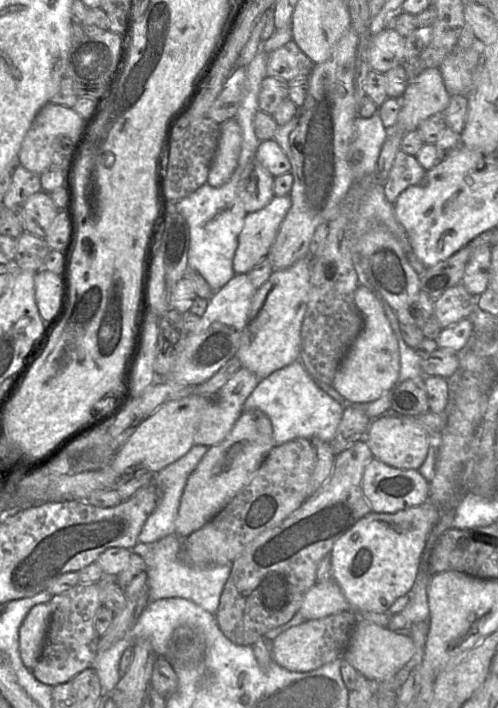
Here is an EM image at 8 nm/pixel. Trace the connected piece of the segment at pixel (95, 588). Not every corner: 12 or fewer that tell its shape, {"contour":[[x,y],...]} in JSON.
{"contour":[[116,576],[55,595],[31,671],[55,687],[92,667],[94,617]]}

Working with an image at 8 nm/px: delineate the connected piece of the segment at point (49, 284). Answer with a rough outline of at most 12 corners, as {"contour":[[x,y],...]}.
{"contour":[[35,274],[35,300],[44,321],[59,308],[60,276]]}

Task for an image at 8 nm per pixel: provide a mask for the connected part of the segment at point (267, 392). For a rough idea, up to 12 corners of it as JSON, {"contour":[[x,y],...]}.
{"contour":[[298,359],[261,380],[243,411],[269,417],[276,446],[330,442],[346,407],[392,411],[393,388],[341,405]]}

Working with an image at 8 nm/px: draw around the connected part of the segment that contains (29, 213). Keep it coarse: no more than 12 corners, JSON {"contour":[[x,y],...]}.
{"contour":[[43,190],[23,203],[23,229],[44,238],[59,208]]}

